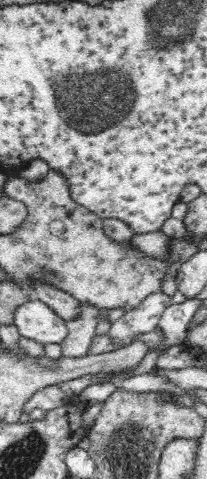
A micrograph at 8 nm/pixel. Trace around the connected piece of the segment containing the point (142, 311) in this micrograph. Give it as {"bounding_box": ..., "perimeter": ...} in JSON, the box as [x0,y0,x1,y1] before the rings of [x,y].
{"bounding_box":[108,291,172,348],"perimeter":[[[164,291],[149,295],[133,309],[125,313],[111,324],[108,337],[116,348],[124,346],[126,341],[132,342],[133,336],[152,332],[159,326],[162,313],[172,304],[172,300]]]}

